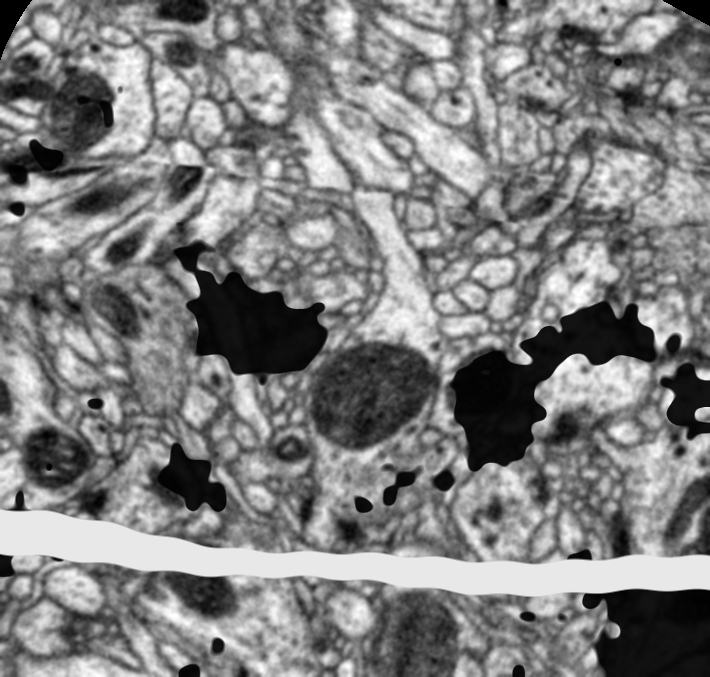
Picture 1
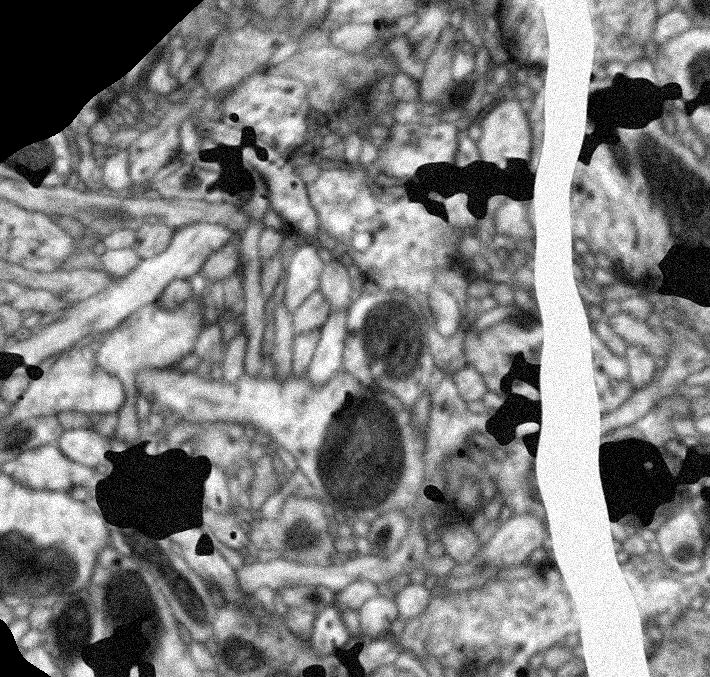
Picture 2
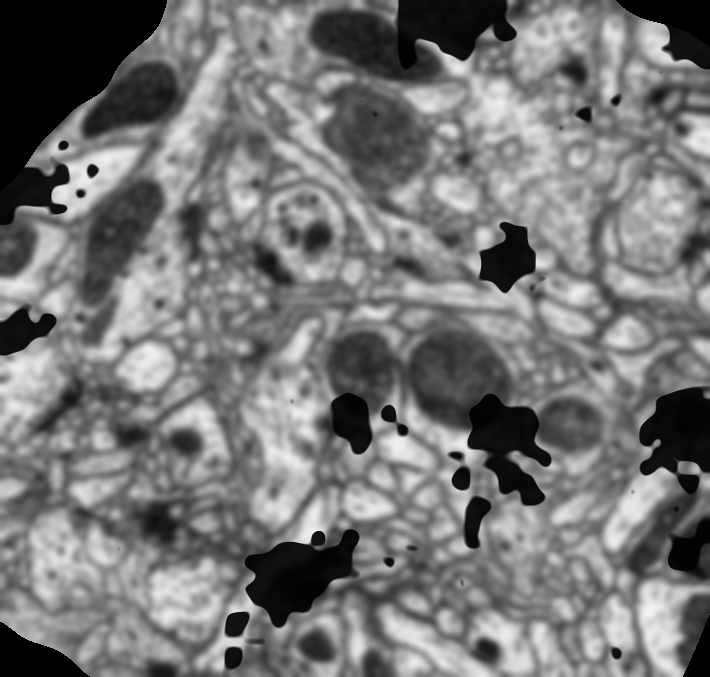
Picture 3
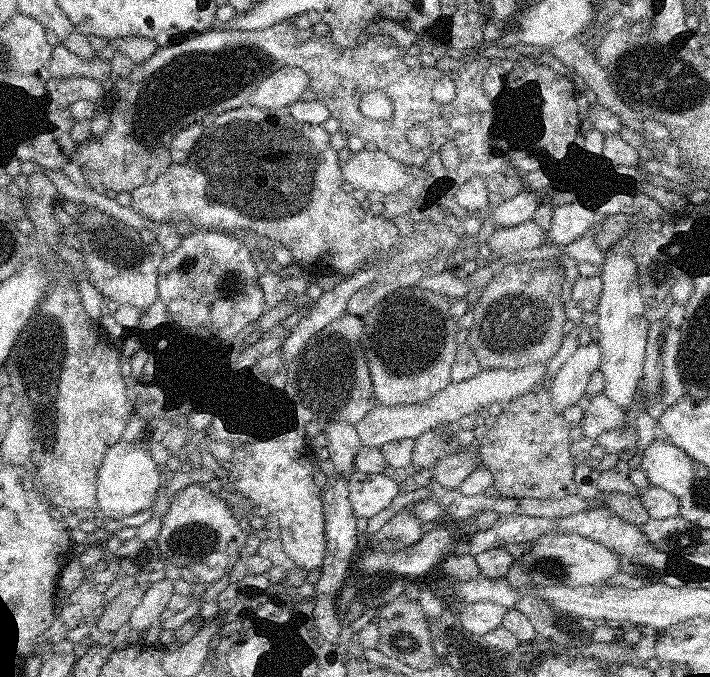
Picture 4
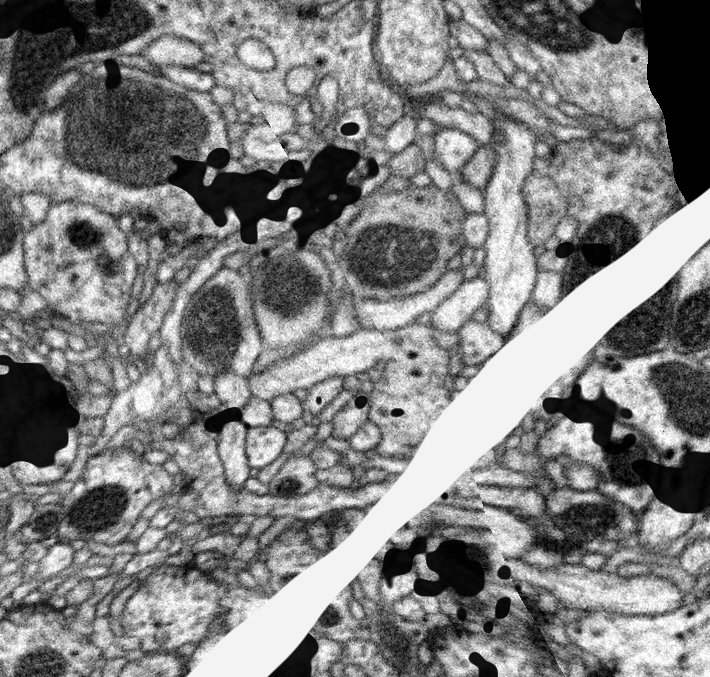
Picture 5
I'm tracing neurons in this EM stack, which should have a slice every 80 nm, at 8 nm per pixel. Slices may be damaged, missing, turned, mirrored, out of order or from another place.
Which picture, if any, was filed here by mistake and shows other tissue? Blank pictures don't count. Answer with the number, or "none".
none

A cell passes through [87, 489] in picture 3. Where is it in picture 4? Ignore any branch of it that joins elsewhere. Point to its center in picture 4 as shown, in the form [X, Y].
[157, 597]

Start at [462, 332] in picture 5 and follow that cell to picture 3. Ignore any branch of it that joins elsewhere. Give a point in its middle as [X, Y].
[589, 547]

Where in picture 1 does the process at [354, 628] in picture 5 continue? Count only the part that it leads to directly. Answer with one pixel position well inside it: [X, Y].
[518, 133]

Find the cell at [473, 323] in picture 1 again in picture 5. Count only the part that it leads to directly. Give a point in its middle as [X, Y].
[331, 357]

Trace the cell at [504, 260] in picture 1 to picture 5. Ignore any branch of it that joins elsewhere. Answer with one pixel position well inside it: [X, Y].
[263, 444]

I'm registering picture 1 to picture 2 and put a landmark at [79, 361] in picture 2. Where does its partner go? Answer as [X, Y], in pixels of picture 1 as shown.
[279, 74]

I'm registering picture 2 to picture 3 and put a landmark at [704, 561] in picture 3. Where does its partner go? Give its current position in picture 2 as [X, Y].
[115, 593]

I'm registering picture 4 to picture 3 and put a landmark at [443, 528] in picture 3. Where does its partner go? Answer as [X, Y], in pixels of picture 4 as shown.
[448, 480]

